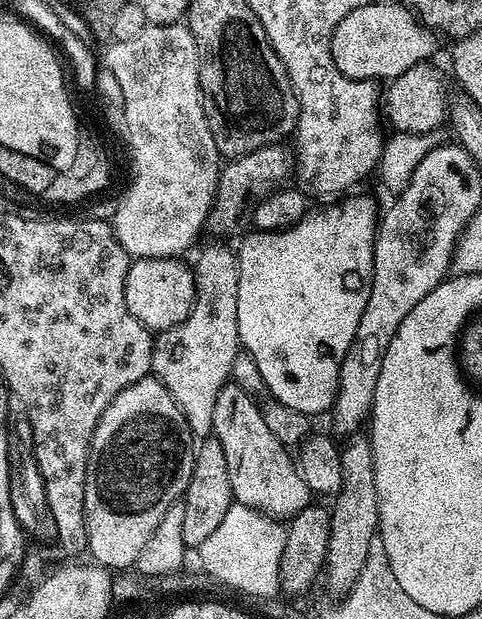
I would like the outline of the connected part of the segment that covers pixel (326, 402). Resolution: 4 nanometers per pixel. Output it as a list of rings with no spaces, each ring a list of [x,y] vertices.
[[[354,193],[340,199],[341,206],[333,206],[330,210],[310,209],[293,226],[285,230],[266,230],[264,232],[252,232],[241,242],[241,247],[236,247],[237,267],[239,268],[239,316],[237,327],[241,337],[241,346],[253,357],[257,365],[257,374],[265,381],[269,389],[268,397],[279,404],[287,404],[287,408],[295,408],[295,412],[303,412],[310,416],[316,416],[324,412],[332,411],[337,401],[337,391],[341,388],[341,365],[351,348],[351,344],[357,335],[359,328],[359,316],[363,316],[363,308],[367,308],[367,300],[371,296],[371,284],[373,283],[373,245],[377,235],[377,223],[379,221],[379,206],[372,202],[365,194]]]

